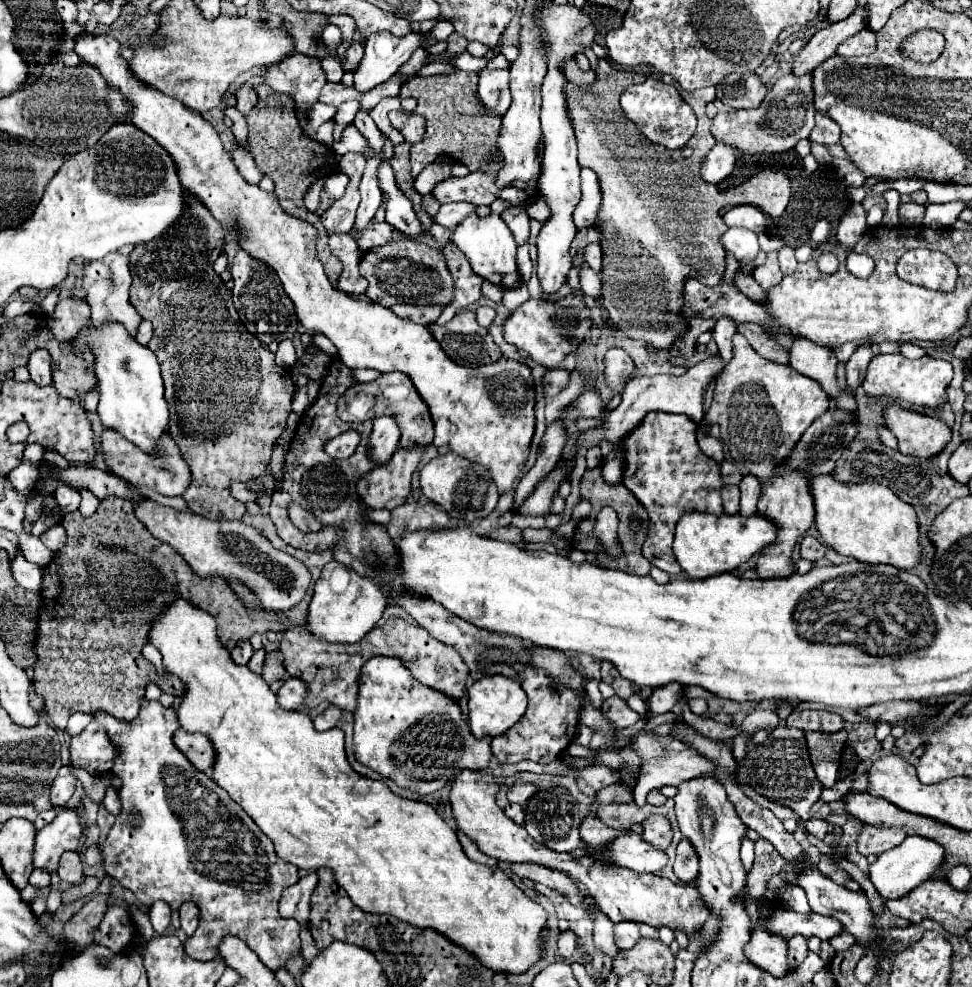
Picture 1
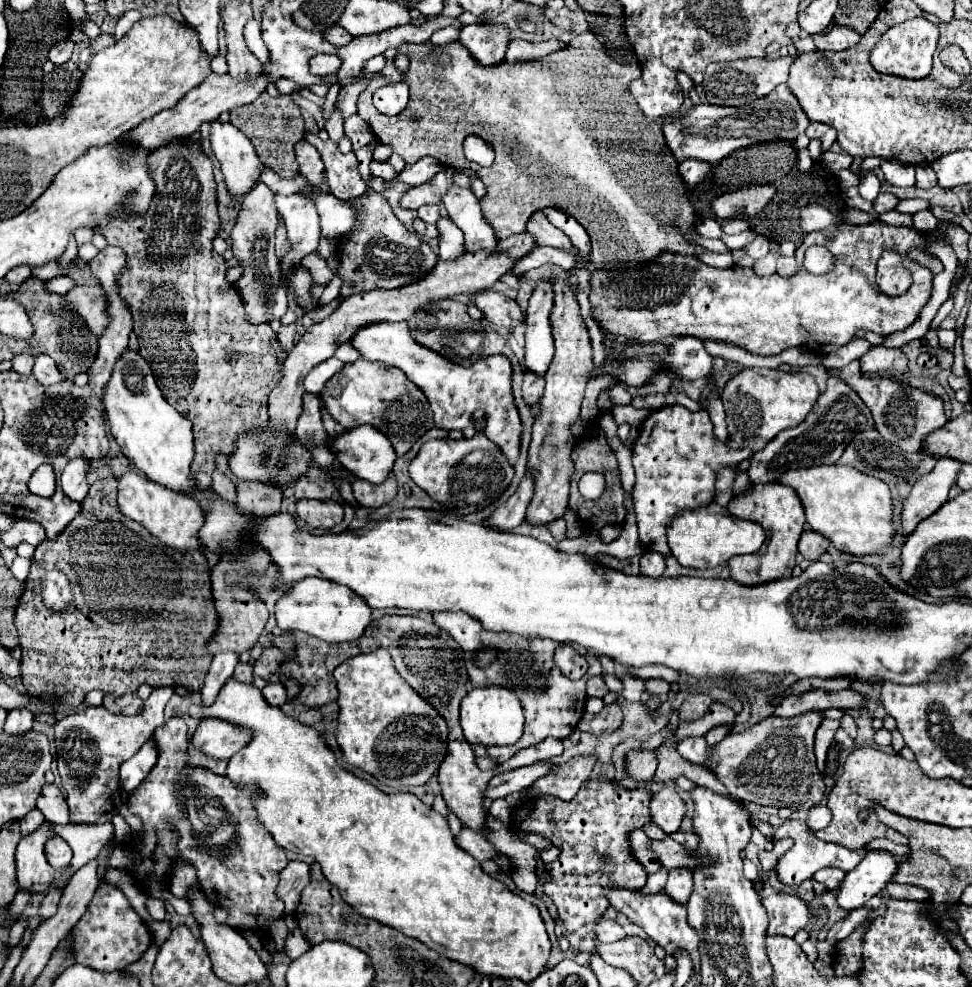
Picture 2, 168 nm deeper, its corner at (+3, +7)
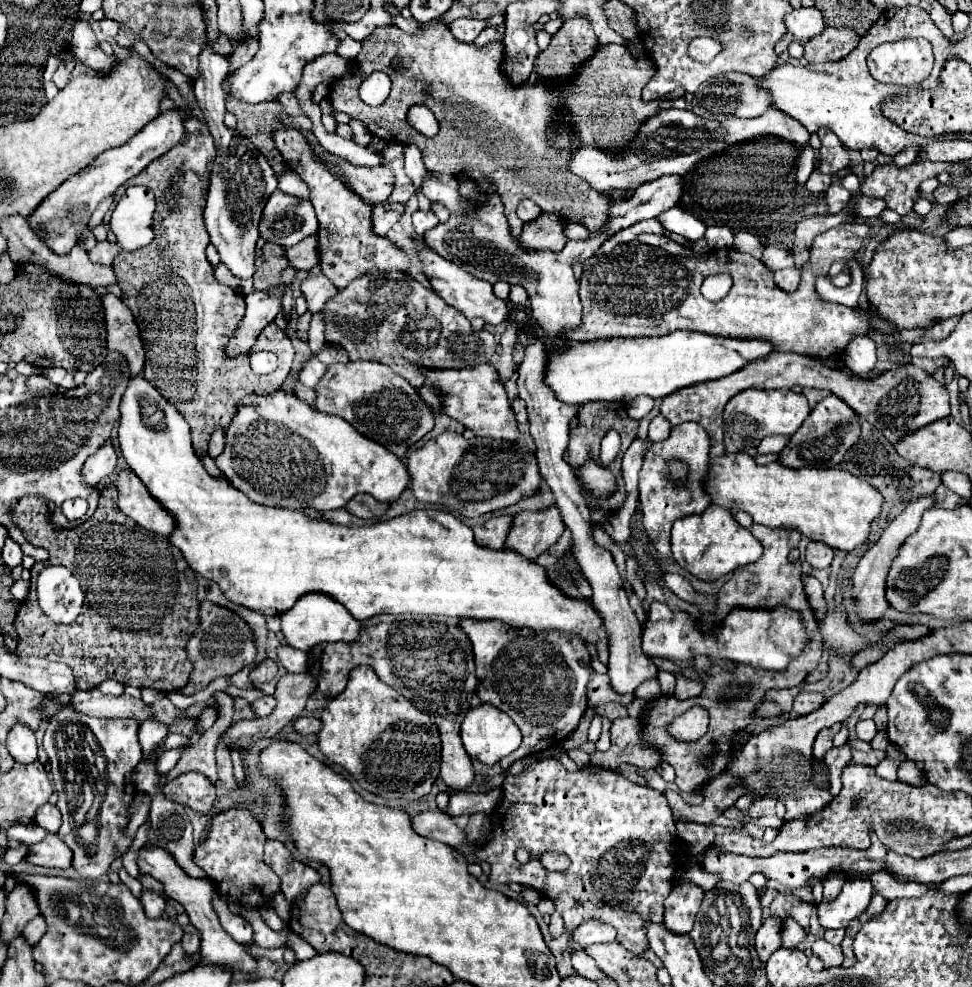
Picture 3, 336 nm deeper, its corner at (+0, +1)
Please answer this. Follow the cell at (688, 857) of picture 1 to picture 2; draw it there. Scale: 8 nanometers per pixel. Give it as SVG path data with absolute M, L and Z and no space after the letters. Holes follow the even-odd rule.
M673 868L669 872L669 880L667 880L667 886L665 886L665 894L675 900L675 902L681 902L681 904L687 904L689 902L689 896L693 891L693 875L692 872L684 868Z

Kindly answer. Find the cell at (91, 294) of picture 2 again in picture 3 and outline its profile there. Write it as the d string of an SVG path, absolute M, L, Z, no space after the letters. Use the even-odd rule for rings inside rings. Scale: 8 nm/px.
M114 294L102 296L102 308L106 318L106 340L108 350L118 350L126 356L132 376L140 374L144 368L144 346L140 340L138 324L122 300Z

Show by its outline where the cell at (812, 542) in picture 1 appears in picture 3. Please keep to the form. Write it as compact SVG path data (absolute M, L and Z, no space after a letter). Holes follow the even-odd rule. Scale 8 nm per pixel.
M810 542L806 546L806 562L812 566L812 568L828 568L830 562L832 562L832 556L834 556L834 550L826 544L818 544L818 542Z

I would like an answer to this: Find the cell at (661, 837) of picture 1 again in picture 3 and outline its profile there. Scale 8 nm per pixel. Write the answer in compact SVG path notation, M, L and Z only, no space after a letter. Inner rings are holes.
M728 772L718 774L716 778L706 782L704 788L704 802L694 806L684 802L684 798L678 792L664 792L668 806L674 814L674 818L688 820L688 822L698 822L698 824L710 824L718 818L722 810L728 810L734 806L734 802L744 794L744 788L740 780L734 776L728 776Z

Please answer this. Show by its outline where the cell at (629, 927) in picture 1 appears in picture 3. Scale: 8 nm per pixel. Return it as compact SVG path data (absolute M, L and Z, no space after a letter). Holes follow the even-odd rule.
M588 920L584 924L580 924L574 932L572 932L574 942L578 942L582 948L588 948L592 944L608 944L616 940L616 930L608 924L596 922L596 920Z

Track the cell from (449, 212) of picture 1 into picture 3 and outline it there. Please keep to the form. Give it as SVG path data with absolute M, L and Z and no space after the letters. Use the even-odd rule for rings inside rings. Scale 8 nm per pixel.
M418 210L418 212L412 214L412 224L414 224L414 228L416 228L418 234L424 234L426 230L438 226L440 220L434 216L434 212L422 212L422 210Z

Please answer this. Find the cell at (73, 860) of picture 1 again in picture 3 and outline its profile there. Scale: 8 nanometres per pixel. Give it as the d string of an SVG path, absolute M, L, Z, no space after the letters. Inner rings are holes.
M48 834L40 844L30 846L28 860L46 868L70 868L72 850L56 834Z

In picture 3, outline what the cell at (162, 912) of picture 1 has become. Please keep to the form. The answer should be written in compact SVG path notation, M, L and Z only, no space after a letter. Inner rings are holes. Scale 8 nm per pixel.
M144 890L142 892L142 906L144 906L146 916L150 916L150 918L162 918L166 902L164 902L164 898L158 892Z

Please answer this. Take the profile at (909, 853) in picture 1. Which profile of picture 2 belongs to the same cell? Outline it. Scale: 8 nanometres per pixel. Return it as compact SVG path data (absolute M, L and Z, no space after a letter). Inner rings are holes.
M871 850L851 872L847 872L837 892L837 906L845 912L861 908L891 882L895 870L897 862L887 850Z

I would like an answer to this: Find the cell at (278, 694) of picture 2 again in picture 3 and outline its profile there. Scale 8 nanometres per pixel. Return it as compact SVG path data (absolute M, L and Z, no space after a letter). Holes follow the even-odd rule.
M262 696L252 706L254 706L256 716L268 716L274 710L274 706L276 706L276 698L274 696Z

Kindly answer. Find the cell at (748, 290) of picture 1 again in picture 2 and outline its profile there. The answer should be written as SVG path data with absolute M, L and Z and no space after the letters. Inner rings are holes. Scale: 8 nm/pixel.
M705 250L697 256L701 262L713 266L713 268L731 268L733 266L733 258L731 258L731 252L711 252L711 250Z

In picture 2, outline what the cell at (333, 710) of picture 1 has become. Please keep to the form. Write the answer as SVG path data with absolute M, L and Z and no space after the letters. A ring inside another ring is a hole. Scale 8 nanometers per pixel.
M309 708L309 710L301 712L301 714L297 716L297 720L299 720L301 724L307 724L307 726L313 726L313 724L317 724L317 722L321 720L321 712L319 712L319 710L315 710L315 708Z

